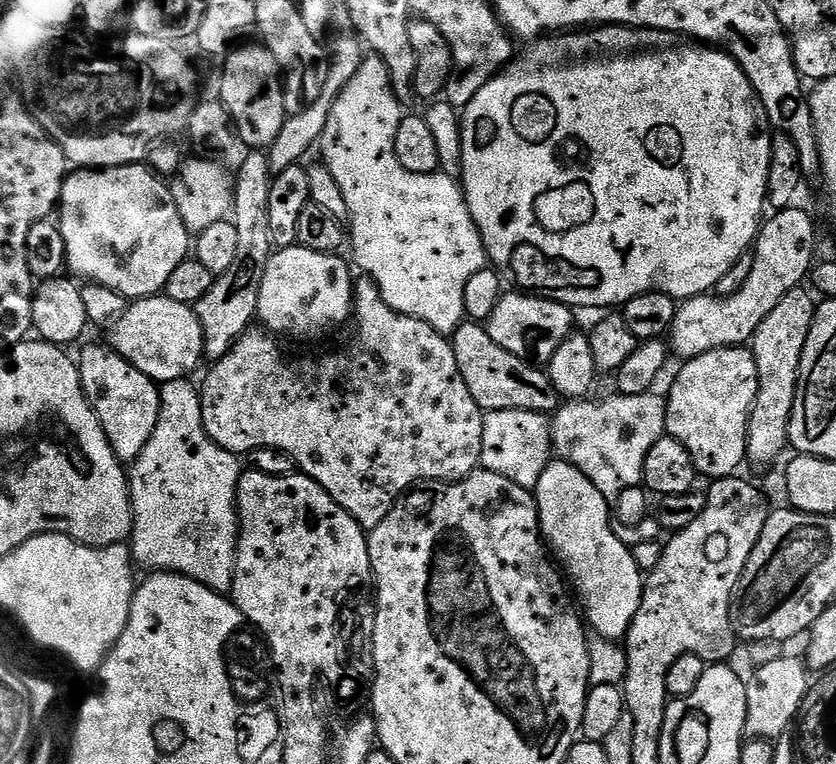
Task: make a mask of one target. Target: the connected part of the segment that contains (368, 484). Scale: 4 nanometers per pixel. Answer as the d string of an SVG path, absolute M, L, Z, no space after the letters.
M361 275L354 284L354 325L356 324L356 337L352 340L349 348L341 352L332 352L321 360L311 360L304 356L301 360L291 360L286 353L280 349L280 344L273 333L260 326L247 328L236 340L235 346L211 365L204 384L200 388L200 401L202 402L202 422L206 426L206 434L218 446L222 446L228 452L237 454L251 454L258 448L277 448L279 452L285 452L303 475L310 477L342 510L346 510L359 522L360 527L371 530L390 514L395 506L396 499L403 496L409 488L417 482L426 480L442 480L455 482L469 476L471 472L480 468L480 455L482 454L482 426L484 425L485 413L471 397L466 382L463 381L459 372L458 363L455 362L455 352L452 349L449 337L434 330L426 322L418 318L410 318L401 312L395 312L382 298L378 286L369 276Z

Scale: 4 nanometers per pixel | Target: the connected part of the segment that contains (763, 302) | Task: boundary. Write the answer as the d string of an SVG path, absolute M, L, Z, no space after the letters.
M800 206L782 208L773 211L763 221L759 236L756 237L754 255L752 256L752 269L750 278L733 296L717 296L705 294L703 296L691 296L689 300L683 301L676 309L676 317L672 323L670 333L670 348L673 353L681 356L681 361L687 362L707 352L713 352L716 348L734 348L744 346L751 341L753 334L762 326L766 314L786 298L794 289L801 287L809 279L814 267L816 256L816 224L808 212L803 212Z

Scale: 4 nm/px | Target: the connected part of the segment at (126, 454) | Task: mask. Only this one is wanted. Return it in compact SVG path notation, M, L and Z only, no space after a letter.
M88 344L78 355L80 381L84 397L95 408L102 430L121 462L131 462L142 454L160 413L160 390L156 381L151 380L126 358L122 358L111 347Z

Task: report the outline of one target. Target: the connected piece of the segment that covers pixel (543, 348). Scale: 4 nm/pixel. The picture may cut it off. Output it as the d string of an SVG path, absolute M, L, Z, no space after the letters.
M512 290L509 296L508 293L501 295L498 306L494 306L494 314L488 316L486 329L490 338L510 354L544 366L550 358L554 358L554 350L558 350L558 346L562 346L562 342L566 342L566 338L573 335L572 315L574 312L569 305Z

